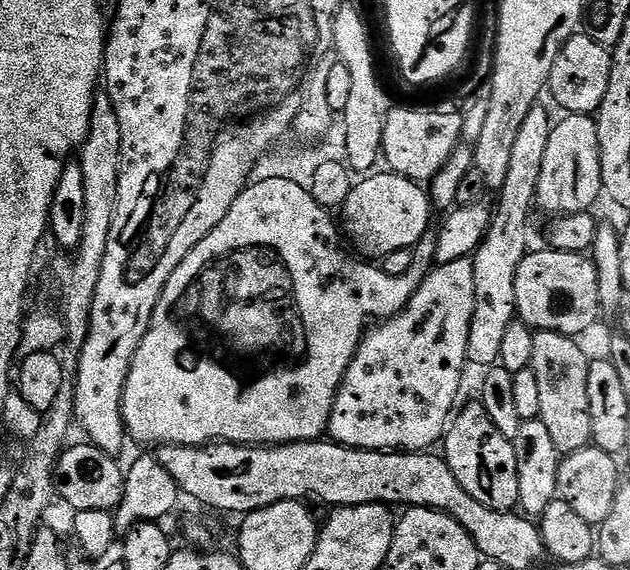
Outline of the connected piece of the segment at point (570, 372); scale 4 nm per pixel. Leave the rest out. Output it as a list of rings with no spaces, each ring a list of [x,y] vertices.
[[[538,330],[533,333],[534,356],[531,369],[534,376],[538,376],[538,393],[542,396],[542,408],[539,420],[546,424],[550,437],[554,440],[554,448],[558,448],[561,455],[573,454],[586,448],[592,442],[592,425],[590,424],[590,392],[588,391],[588,367],[590,358],[584,355],[584,350],[579,346],[575,337]]]

